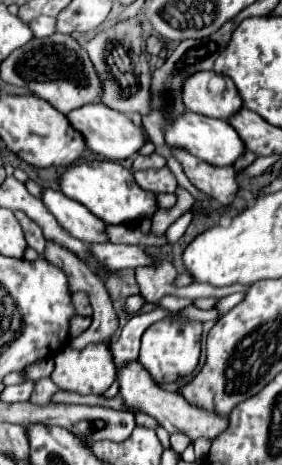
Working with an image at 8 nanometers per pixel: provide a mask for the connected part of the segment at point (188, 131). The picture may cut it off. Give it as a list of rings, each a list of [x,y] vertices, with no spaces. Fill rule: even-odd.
[[[187,111],[185,115],[177,115],[177,119],[167,123],[163,127],[163,135],[165,135],[165,143],[169,147],[185,149],[191,155],[195,155],[211,165],[233,165],[245,151],[241,137],[237,137],[237,131],[227,121],[211,119],[205,115],[191,113],[191,111]]]

